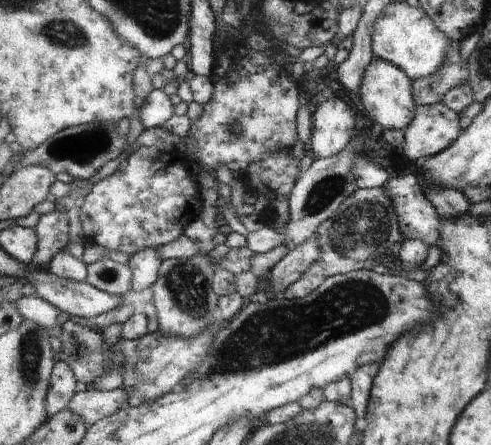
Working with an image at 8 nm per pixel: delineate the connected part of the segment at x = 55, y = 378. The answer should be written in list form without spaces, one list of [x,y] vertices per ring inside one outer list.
[[[57,361],[50,379],[50,391],[47,393],[47,415],[50,417],[68,409],[77,392],[77,378],[71,367],[65,361]]]

